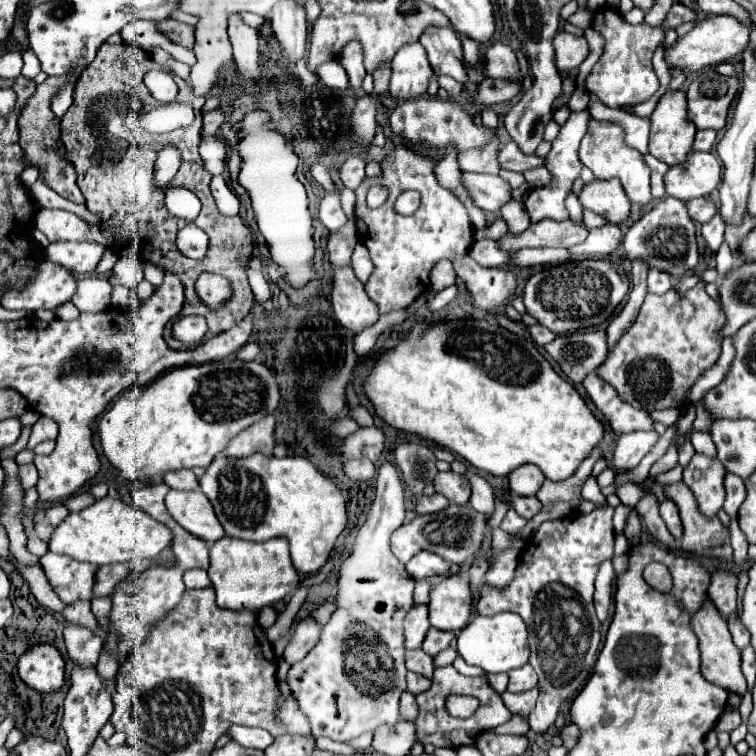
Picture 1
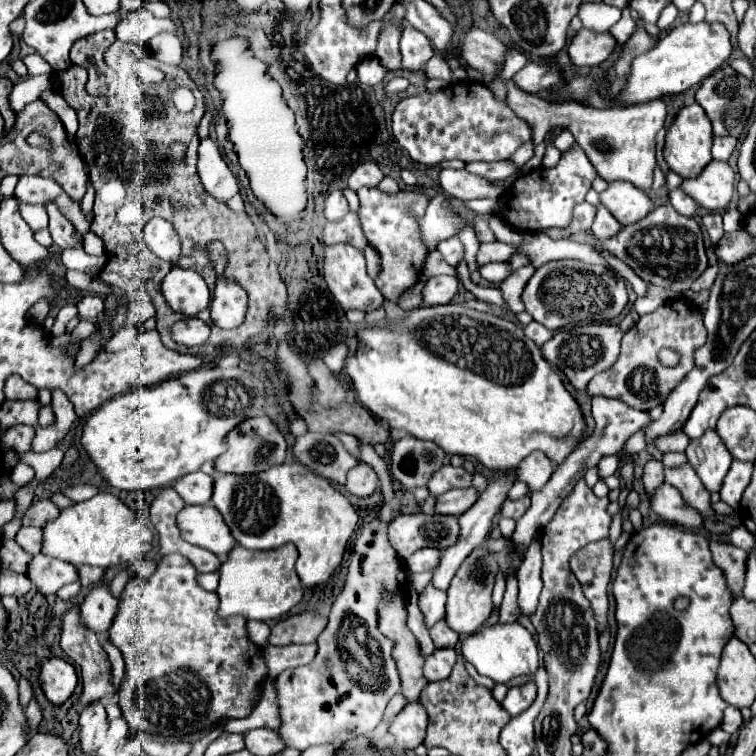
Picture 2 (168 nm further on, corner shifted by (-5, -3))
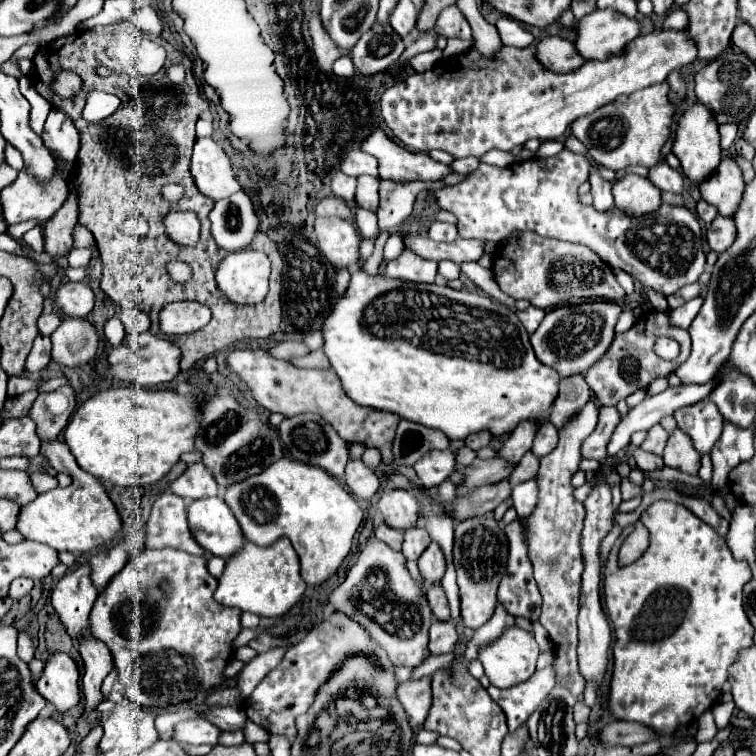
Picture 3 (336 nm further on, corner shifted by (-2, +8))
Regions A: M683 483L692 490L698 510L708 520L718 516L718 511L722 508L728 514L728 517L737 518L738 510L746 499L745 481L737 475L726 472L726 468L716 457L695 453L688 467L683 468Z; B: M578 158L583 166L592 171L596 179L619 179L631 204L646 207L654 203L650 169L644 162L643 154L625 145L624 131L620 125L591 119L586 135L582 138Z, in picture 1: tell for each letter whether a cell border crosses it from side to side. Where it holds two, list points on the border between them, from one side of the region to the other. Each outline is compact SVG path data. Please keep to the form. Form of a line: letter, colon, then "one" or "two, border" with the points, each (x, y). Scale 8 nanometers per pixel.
A: two, border (727, 472), (722, 483), (724, 488), (723, 507)
B: one

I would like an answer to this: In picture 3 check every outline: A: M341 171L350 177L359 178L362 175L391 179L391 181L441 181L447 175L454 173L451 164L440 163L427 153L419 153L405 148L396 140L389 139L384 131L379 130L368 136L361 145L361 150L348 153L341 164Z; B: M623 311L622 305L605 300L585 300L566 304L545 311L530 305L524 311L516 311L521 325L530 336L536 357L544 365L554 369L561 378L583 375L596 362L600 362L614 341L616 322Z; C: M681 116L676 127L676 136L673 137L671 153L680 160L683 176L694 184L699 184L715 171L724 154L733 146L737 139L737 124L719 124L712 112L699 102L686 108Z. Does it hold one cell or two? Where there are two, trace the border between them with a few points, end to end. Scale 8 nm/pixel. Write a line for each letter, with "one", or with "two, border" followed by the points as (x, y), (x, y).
A: two, border (361, 150), (363, 149), (376, 159), (379, 176)
B: two, border (546, 311), (538, 327), (530, 336)
C: two, border (719, 124), (719, 147), (724, 153)

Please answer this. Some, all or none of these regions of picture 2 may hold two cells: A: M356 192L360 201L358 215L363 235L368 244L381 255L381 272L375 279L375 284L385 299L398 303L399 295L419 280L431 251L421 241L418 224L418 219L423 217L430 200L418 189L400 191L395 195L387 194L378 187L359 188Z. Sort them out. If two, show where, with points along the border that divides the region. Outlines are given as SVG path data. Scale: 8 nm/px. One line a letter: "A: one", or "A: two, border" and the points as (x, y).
A: one

